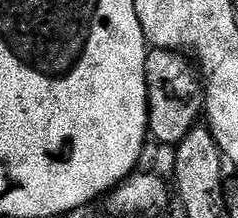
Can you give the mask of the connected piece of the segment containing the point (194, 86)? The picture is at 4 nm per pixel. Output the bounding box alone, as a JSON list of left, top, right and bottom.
[145,49,205,146]

